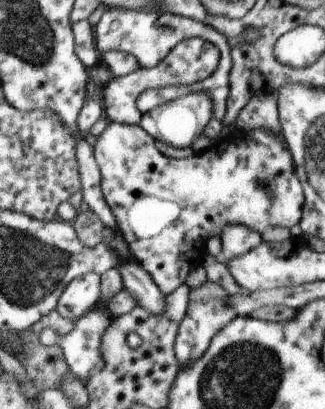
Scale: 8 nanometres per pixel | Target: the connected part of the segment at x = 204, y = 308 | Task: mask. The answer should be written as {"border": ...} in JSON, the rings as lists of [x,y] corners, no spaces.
{"border":[[[209,281],[203,283],[199,289],[189,291],[189,307],[175,337],[175,359],[179,371],[183,371],[183,367],[189,367],[193,361],[197,361],[209,349],[213,335],[219,333],[229,321],[237,317],[237,313],[223,303],[225,295],[227,293],[223,293],[223,289],[217,283],[209,283]]]}

